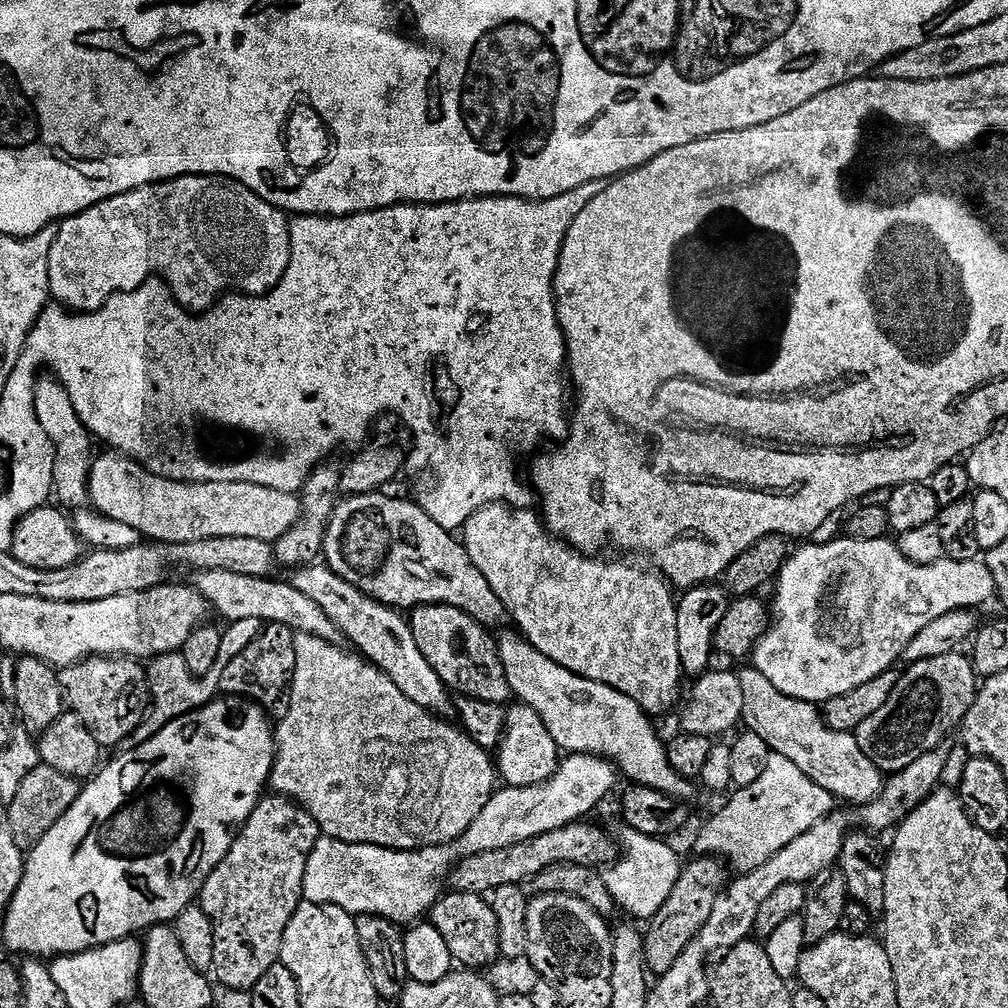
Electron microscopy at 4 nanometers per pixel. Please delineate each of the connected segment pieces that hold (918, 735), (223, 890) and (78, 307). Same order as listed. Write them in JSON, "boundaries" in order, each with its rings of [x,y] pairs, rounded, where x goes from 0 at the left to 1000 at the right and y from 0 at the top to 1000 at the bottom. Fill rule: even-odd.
{"boundaries":[[[[949,645],[901,659],[893,667],[893,675],[883,692],[849,722],[847,729],[851,740],[855,740],[855,748],[871,759],[874,766],[895,765],[903,756],[915,752],[915,748],[934,741],[937,733],[955,719],[962,700],[968,695],[970,672],[963,654],[954,648]]],[[[266,788],[258,793],[256,800],[252,800],[224,851],[220,851],[220,855],[216,855],[214,862],[206,868],[196,890],[198,900],[204,903],[212,919],[210,964],[217,975],[232,982],[248,982],[256,970],[260,970],[260,966],[277,953],[284,919],[288,919],[288,911],[292,911],[302,893],[304,855],[318,828],[315,815],[312,815],[309,808],[287,790]]],[[[182,175],[172,179],[163,179],[159,183],[141,185],[137,188],[129,188],[125,192],[117,192],[113,196],[105,196],[101,200],[89,204],[89,208],[85,208],[81,212],[73,212],[68,218],[59,219],[58,236],[54,236],[54,240],[50,244],[48,263],[50,264],[48,288],[51,297],[75,312],[96,310],[115,291],[137,288],[137,284],[141,284],[152,276],[162,278],[182,306],[186,306],[191,312],[197,312],[205,310],[223,292],[264,294],[272,288],[272,284],[276,284],[280,280],[280,272],[284,272],[284,264],[288,264],[288,218],[283,211],[268,204],[268,200],[264,200],[256,192],[252,192],[243,183],[238,183],[226,175]]]]}

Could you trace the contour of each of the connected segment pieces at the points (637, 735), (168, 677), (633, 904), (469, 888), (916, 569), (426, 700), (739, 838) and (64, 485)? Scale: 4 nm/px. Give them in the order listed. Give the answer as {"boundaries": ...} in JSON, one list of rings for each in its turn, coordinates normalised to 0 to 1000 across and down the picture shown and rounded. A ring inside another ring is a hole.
{"boundaries":[[[[507,625],[495,632],[496,656],[502,665],[502,677],[506,677],[509,691],[515,697],[534,704],[534,712],[542,716],[542,724],[550,728],[550,736],[561,747],[597,750],[608,755],[626,777],[657,784],[676,796],[687,790],[688,775],[673,768],[665,760],[660,735],[655,735],[651,722],[646,718],[644,707],[638,706],[629,696],[613,685],[597,677],[589,677],[580,671],[546,657],[542,649],[530,645],[515,626]]],[[[242,613],[239,617],[227,618],[221,626],[219,644],[216,645],[216,655],[204,670],[196,672],[185,660],[182,648],[167,648],[152,652],[146,660],[149,705],[133,729],[128,731],[128,737],[135,741],[148,735],[153,728],[159,727],[169,715],[175,714],[185,707],[200,702],[209,697],[217,688],[220,667],[224,665],[232,653],[240,649],[244,641],[255,632],[262,622],[262,617],[256,613]]],[[[624,820],[618,824],[613,829],[617,848],[599,865],[601,883],[605,883],[618,904],[620,901],[628,909],[624,909],[628,914],[642,915],[649,907],[653,907],[653,903],[657,903],[657,895],[665,891],[665,883],[669,883],[669,875],[673,875],[675,870],[677,853],[671,850],[670,843],[663,838],[666,836],[658,832],[642,829]]],[[[572,815],[563,817],[554,823],[546,823],[542,827],[534,827],[522,835],[514,835],[498,843],[486,843],[478,847],[461,849],[446,866],[447,880],[453,885],[487,886],[494,879],[507,877],[519,878],[530,867],[542,863],[542,859],[551,857],[572,857],[594,862],[603,859],[612,852],[613,837],[610,832],[599,829],[599,825],[587,815]],[[599,857],[599,858],[595,858]]],[[[836,535],[821,536],[818,540],[802,540],[799,544],[792,545],[791,548],[789,545],[781,553],[773,570],[768,575],[768,580],[770,579],[770,600],[765,600],[762,624],[758,631],[751,636],[749,644],[744,651],[748,662],[756,669],[760,669],[760,673],[764,673],[764,677],[768,677],[768,681],[772,681],[772,685],[776,685],[776,688],[811,700],[816,700],[820,694],[827,692],[831,688],[843,688],[843,685],[851,685],[851,681],[855,681],[858,677],[863,677],[863,673],[871,673],[871,669],[882,666],[888,660],[885,658],[889,654],[892,656],[896,652],[898,644],[901,643],[901,638],[918,621],[923,621],[923,617],[927,617],[927,613],[935,613],[935,609],[942,609],[943,607],[971,604],[971,599],[976,599],[980,594],[985,594],[988,591],[986,573],[982,569],[979,559],[973,558],[971,555],[942,556],[938,554],[926,560],[908,560],[899,554],[899,550],[895,550],[893,541],[888,535]]],[[[311,558],[293,564],[289,568],[288,578],[300,585],[304,593],[315,597],[315,601],[323,605],[323,611],[331,617],[338,630],[343,635],[349,635],[348,642],[372,663],[378,663],[383,673],[387,673],[387,677],[391,677],[391,681],[395,681],[395,685],[399,685],[399,688],[403,688],[407,696],[415,696],[415,700],[419,700],[424,706],[433,707],[438,712],[443,711],[443,706],[449,705],[446,685],[438,677],[438,673],[431,669],[431,661],[423,657],[419,645],[415,645],[408,618],[402,612],[400,615],[397,612],[400,610],[394,604],[365,591],[354,580],[343,577],[343,573],[336,571],[321,558]]],[[[769,748],[762,753],[760,765],[749,776],[739,782],[730,782],[722,792],[718,803],[699,815],[690,833],[690,841],[694,847],[713,847],[724,861],[726,856],[730,867],[752,863],[752,859],[768,851],[776,839],[784,839],[788,831],[800,827],[804,819],[827,805],[827,791],[823,787],[796,768],[784,752]]],[[[44,371],[37,376],[34,387],[34,407],[37,408],[39,422],[56,444],[53,470],[55,495],[60,495],[61,501],[86,501],[89,496],[87,477],[91,471],[93,459],[93,452],[91,453],[93,437],[87,424],[77,415],[77,407],[73,407],[73,399],[69,399],[69,391],[65,391],[63,382],[56,376],[55,372]]]]}

